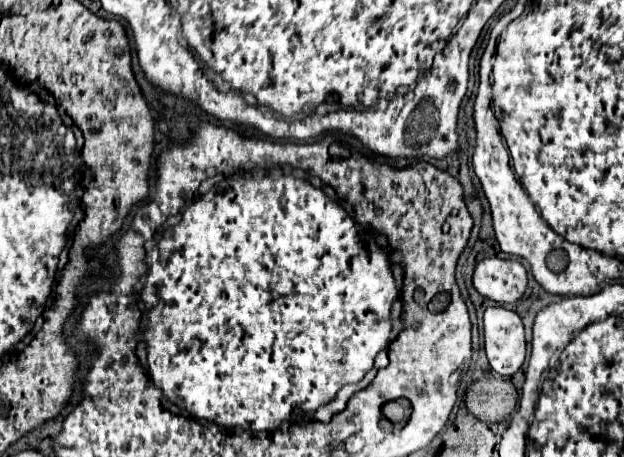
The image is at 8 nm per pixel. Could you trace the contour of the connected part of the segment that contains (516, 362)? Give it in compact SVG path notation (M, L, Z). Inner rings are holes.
M487 308L485 324L485 352L491 368L511 378L525 362L525 328L517 312L507 308Z

